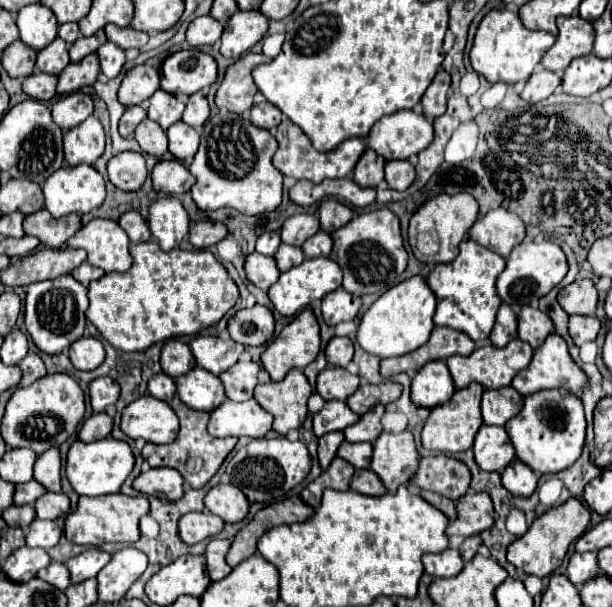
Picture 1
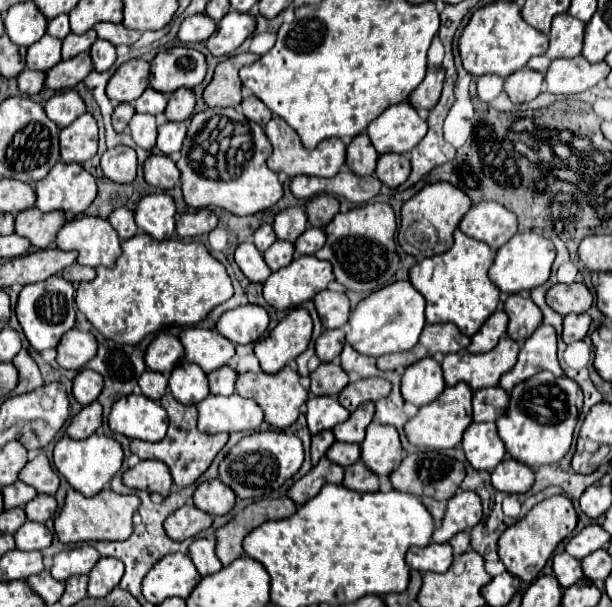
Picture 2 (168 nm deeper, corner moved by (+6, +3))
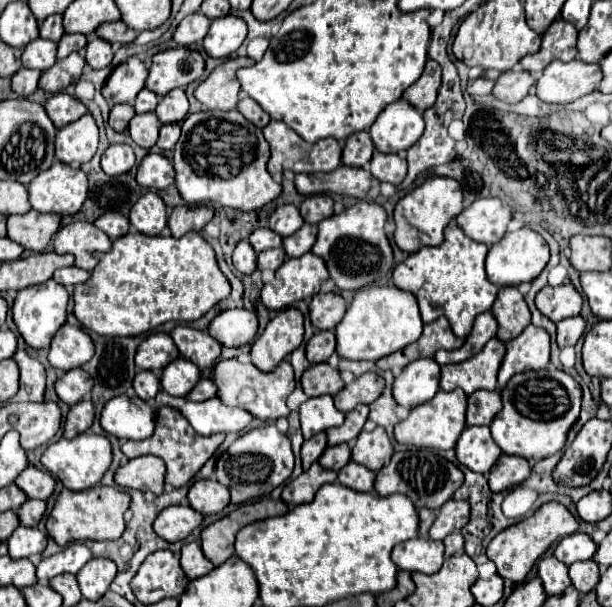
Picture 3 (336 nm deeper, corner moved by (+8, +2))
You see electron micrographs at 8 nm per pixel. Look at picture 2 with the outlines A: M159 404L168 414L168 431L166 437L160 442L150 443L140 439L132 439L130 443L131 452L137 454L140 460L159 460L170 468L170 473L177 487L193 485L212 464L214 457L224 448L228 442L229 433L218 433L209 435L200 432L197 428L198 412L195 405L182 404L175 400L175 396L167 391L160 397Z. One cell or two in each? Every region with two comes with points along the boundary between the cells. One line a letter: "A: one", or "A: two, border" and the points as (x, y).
A: one

